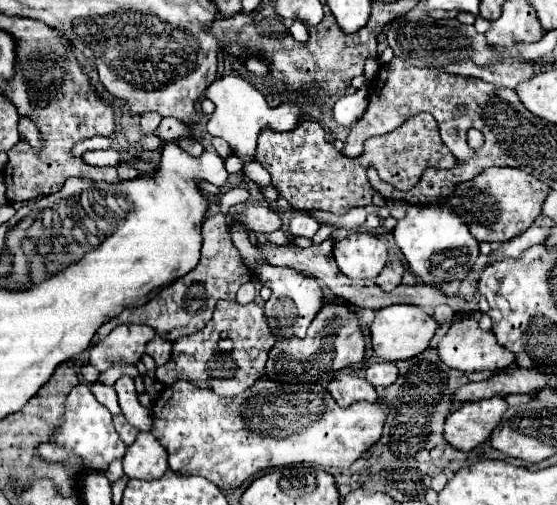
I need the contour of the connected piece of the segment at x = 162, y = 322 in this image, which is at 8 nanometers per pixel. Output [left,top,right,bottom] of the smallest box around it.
[96,212,252,342]

